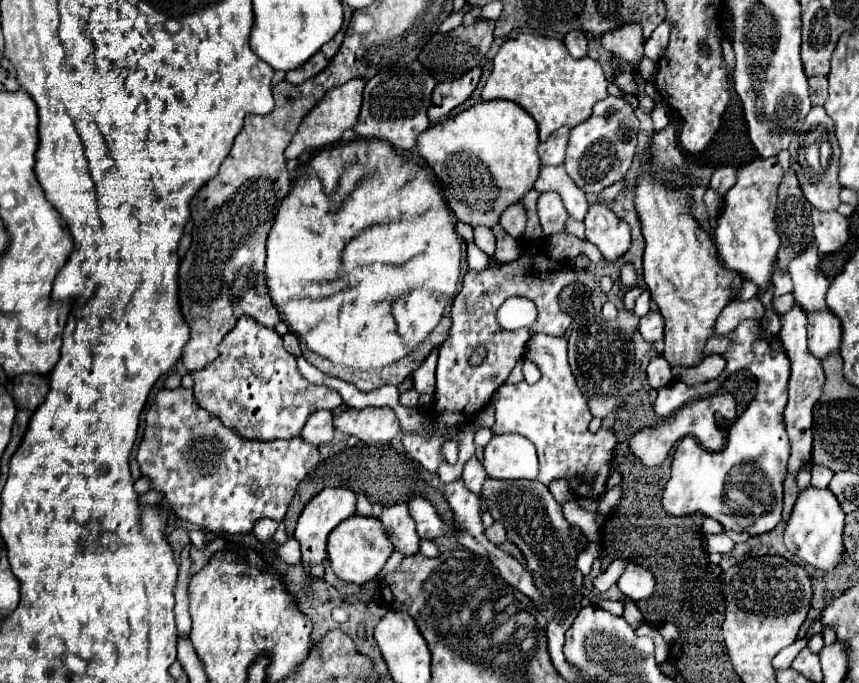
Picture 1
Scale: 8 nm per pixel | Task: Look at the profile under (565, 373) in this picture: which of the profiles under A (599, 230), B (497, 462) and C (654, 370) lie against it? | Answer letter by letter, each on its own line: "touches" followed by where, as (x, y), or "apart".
A: apart
B: touches (530, 442)
C: apart

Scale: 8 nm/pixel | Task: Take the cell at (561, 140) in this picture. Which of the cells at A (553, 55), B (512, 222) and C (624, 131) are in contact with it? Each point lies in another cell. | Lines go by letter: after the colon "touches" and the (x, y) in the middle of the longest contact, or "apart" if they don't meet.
A: touches (556, 130)
B: apart
C: touches (566, 145)

